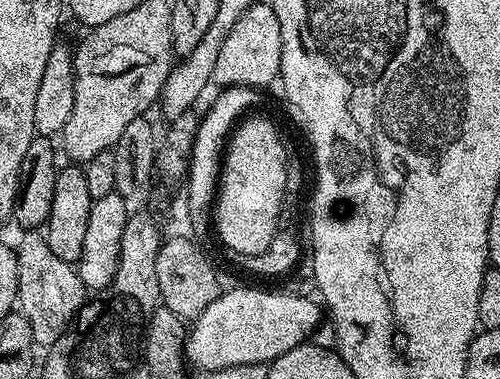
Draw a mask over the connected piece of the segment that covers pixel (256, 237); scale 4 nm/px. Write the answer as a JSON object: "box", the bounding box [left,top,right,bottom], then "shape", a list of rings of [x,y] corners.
{"box":[213,117,288,255],"shape":[[[251,117],[240,120],[234,126],[226,142],[225,156],[222,158],[221,176],[218,179],[217,200],[213,205],[213,229],[230,248],[230,252],[241,255],[260,255],[270,244],[281,222],[281,203],[287,190],[287,154],[288,146],[283,146],[283,137],[271,121],[263,117]]]}

